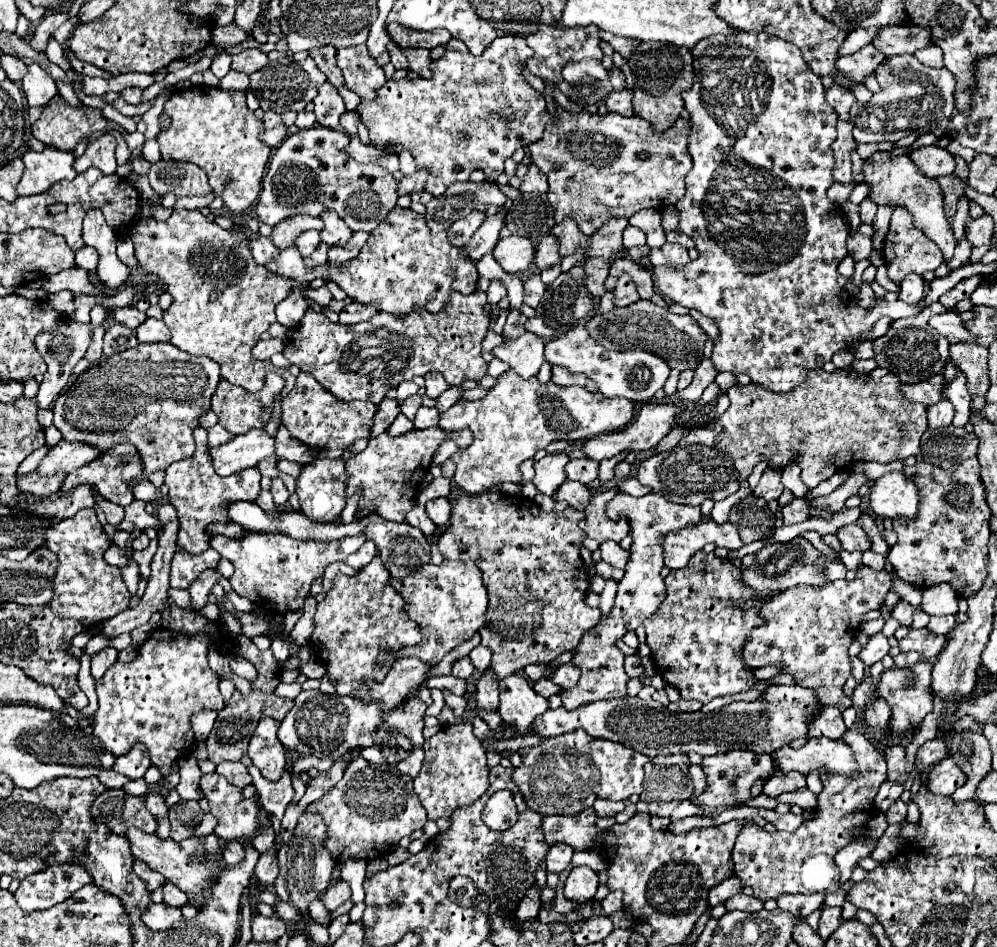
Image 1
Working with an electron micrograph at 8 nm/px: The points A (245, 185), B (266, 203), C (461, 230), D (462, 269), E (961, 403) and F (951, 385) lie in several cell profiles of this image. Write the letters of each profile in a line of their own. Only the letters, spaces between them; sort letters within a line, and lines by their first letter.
A
B
C
D
E F

